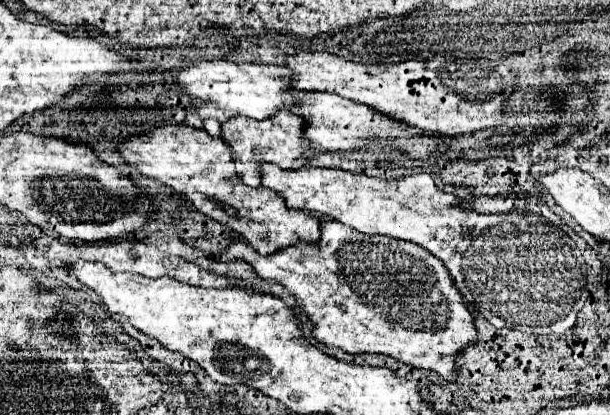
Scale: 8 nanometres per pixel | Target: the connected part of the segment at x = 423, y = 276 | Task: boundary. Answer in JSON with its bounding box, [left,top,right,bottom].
[220,221,478,383]

